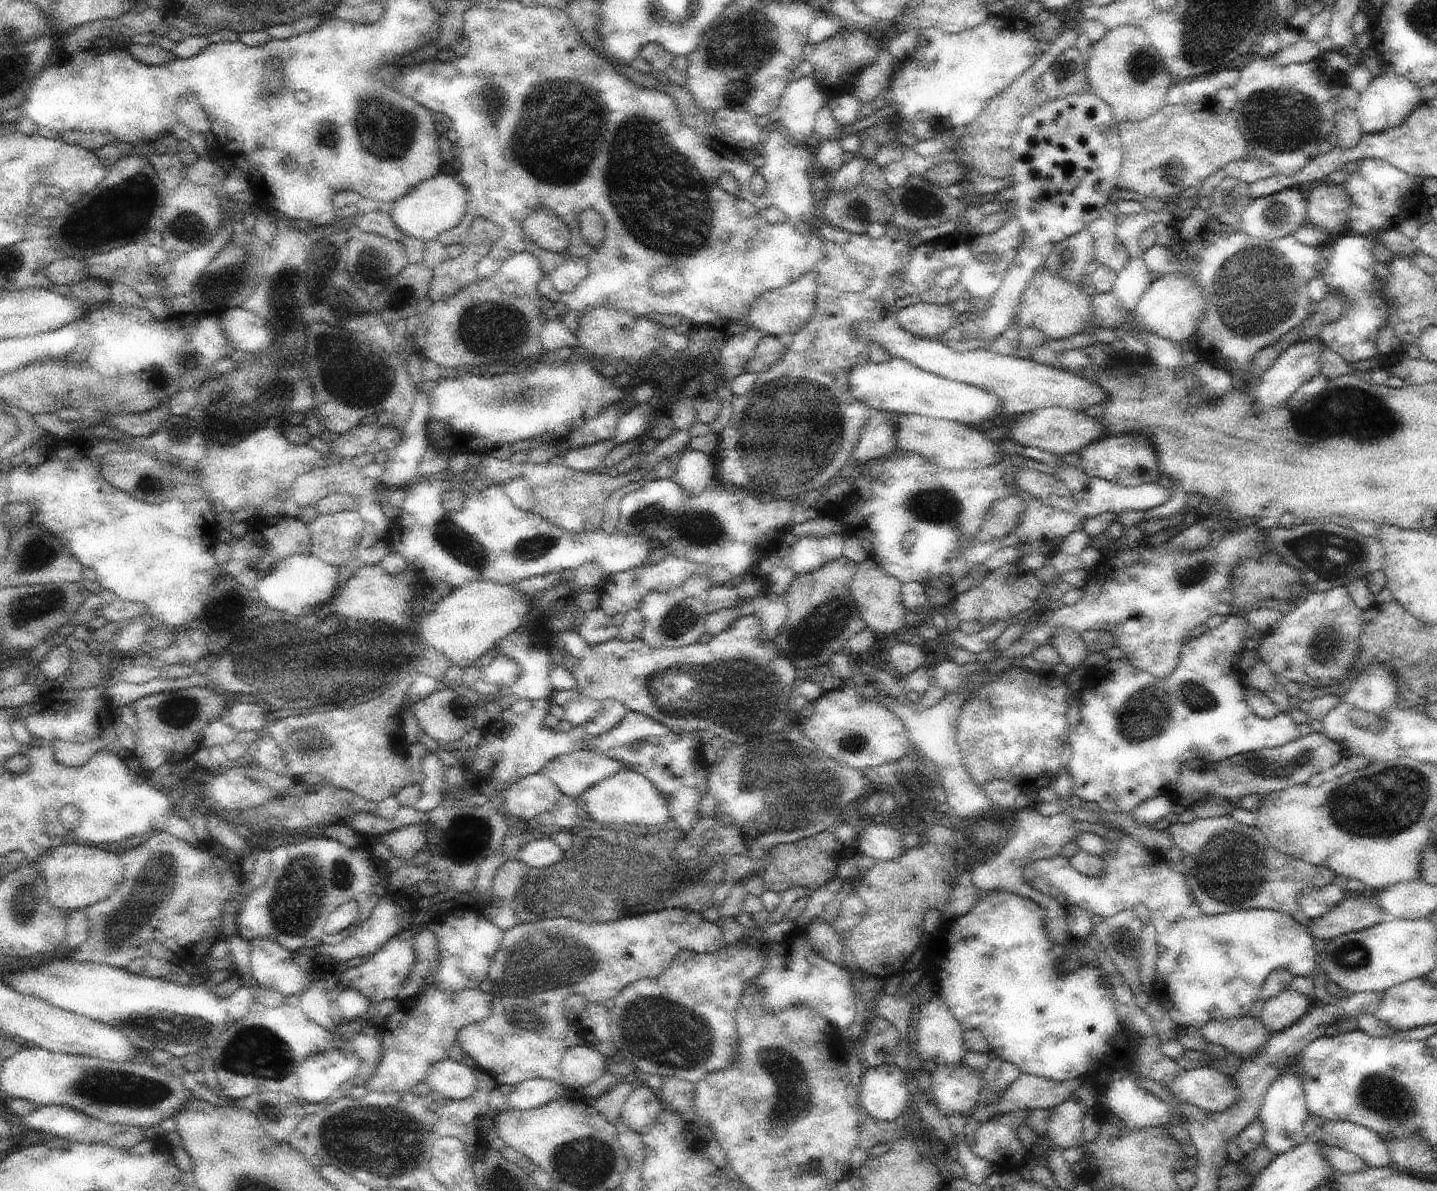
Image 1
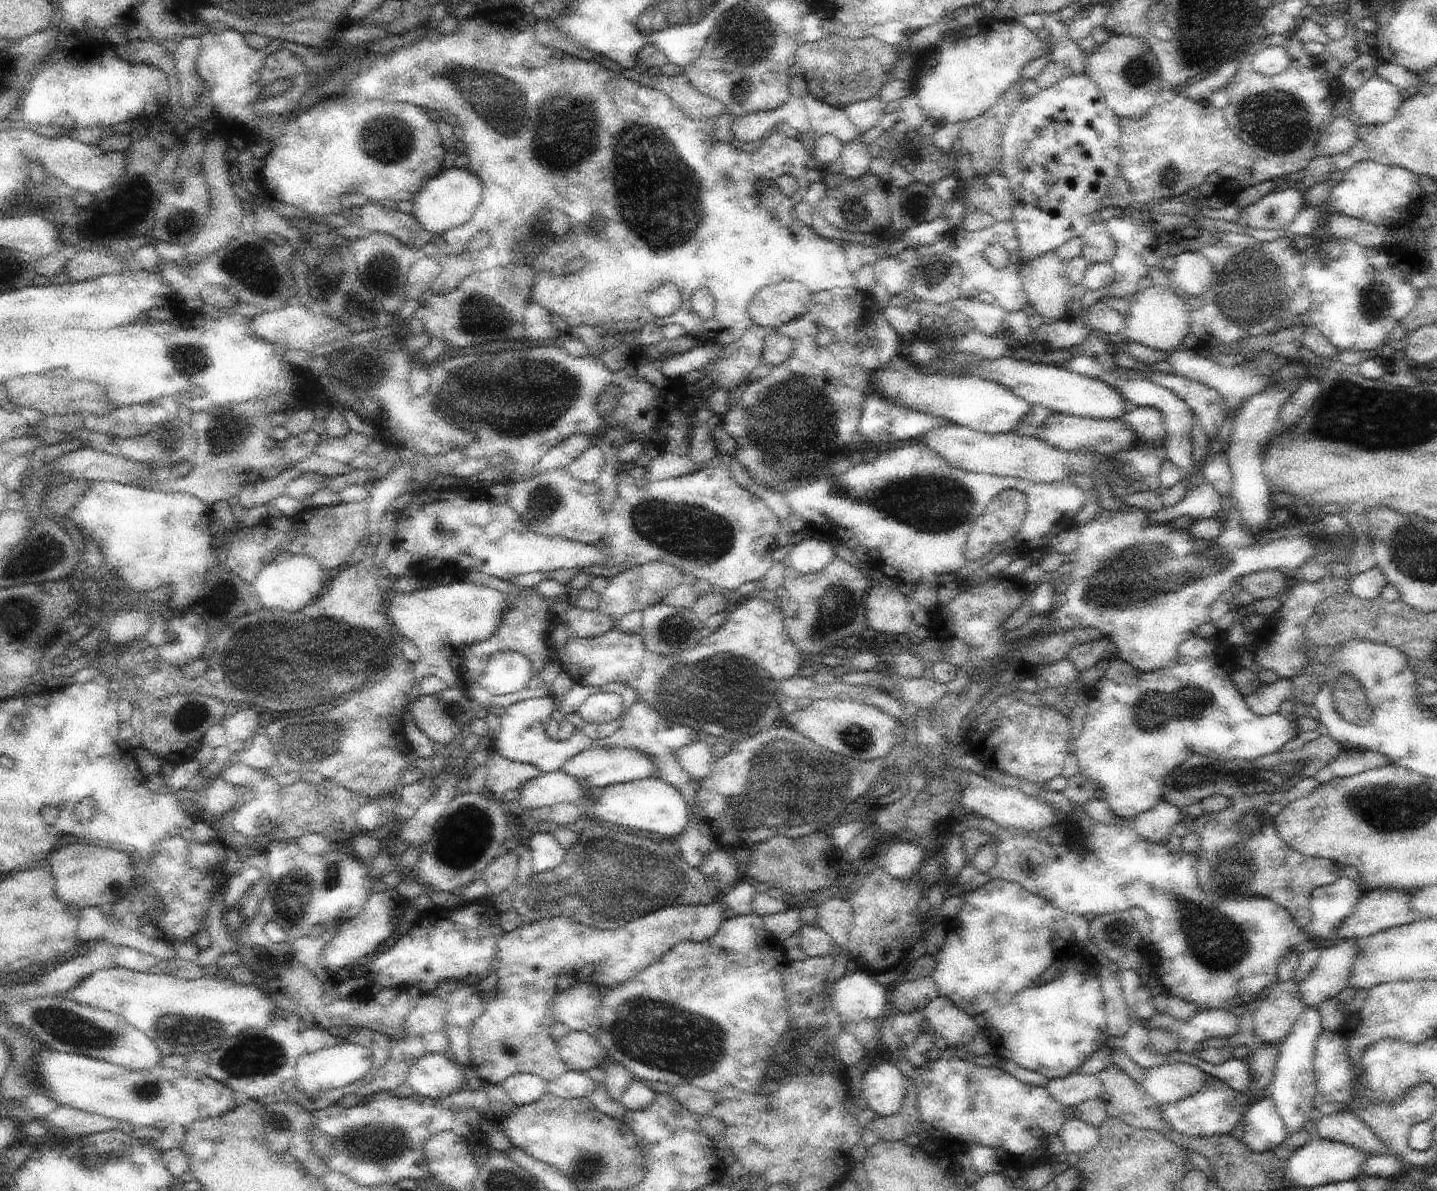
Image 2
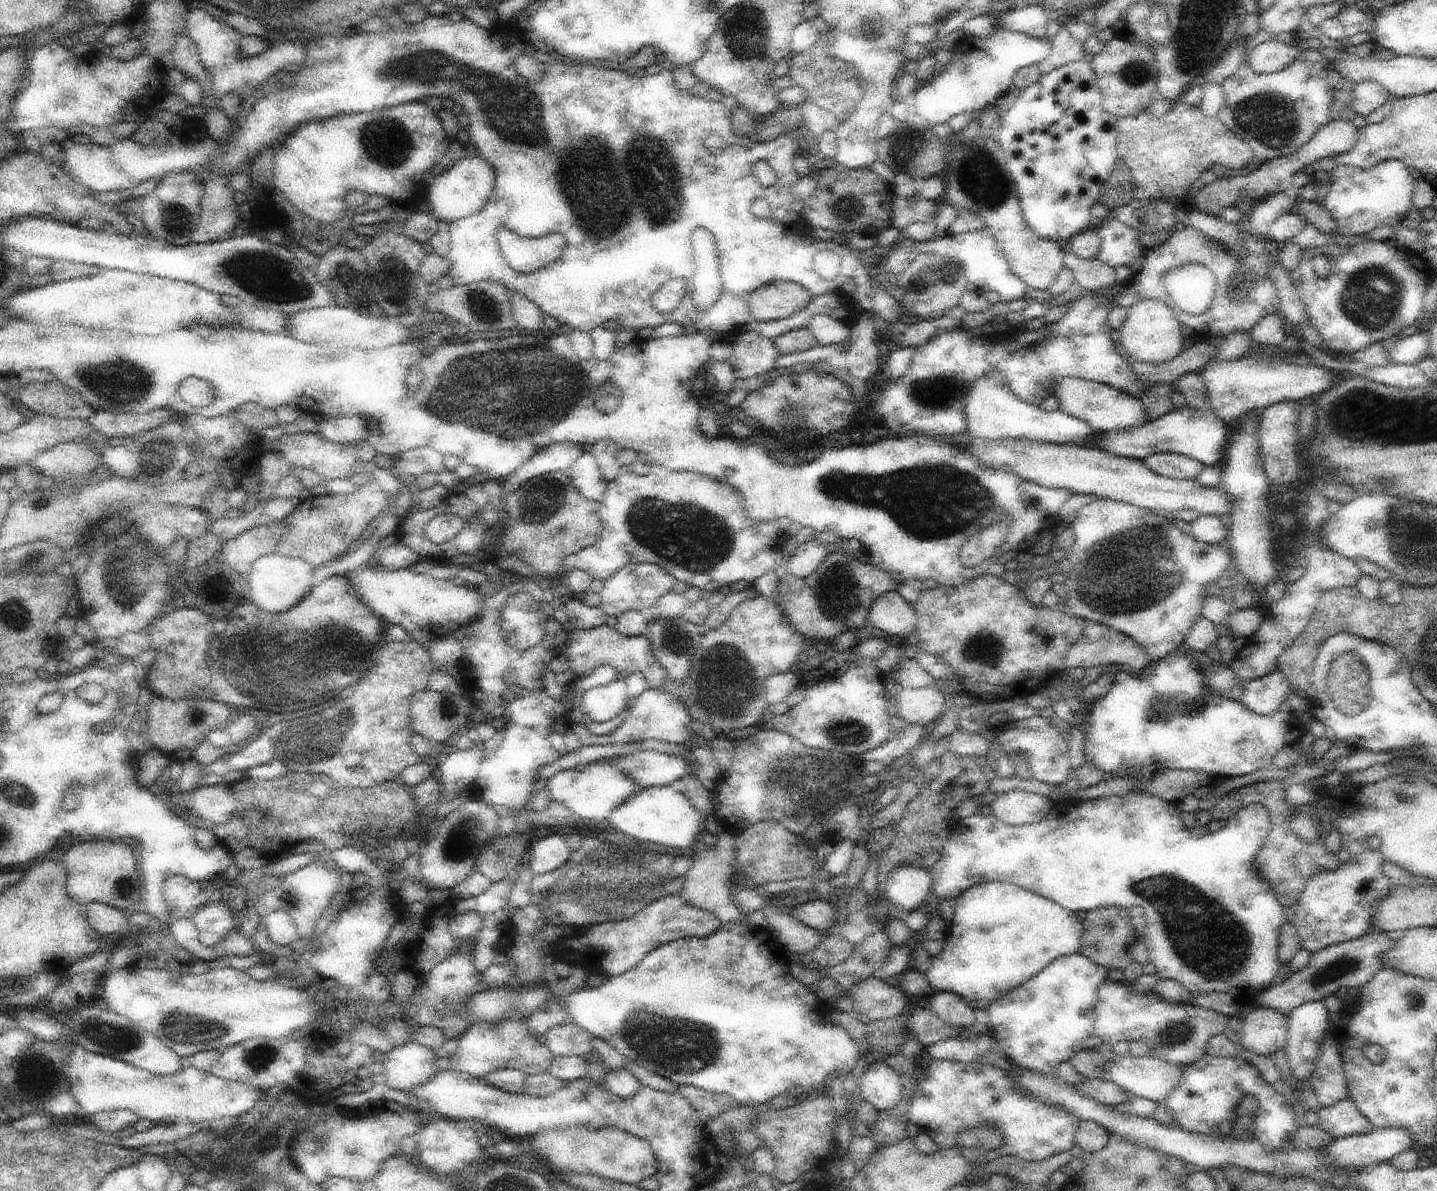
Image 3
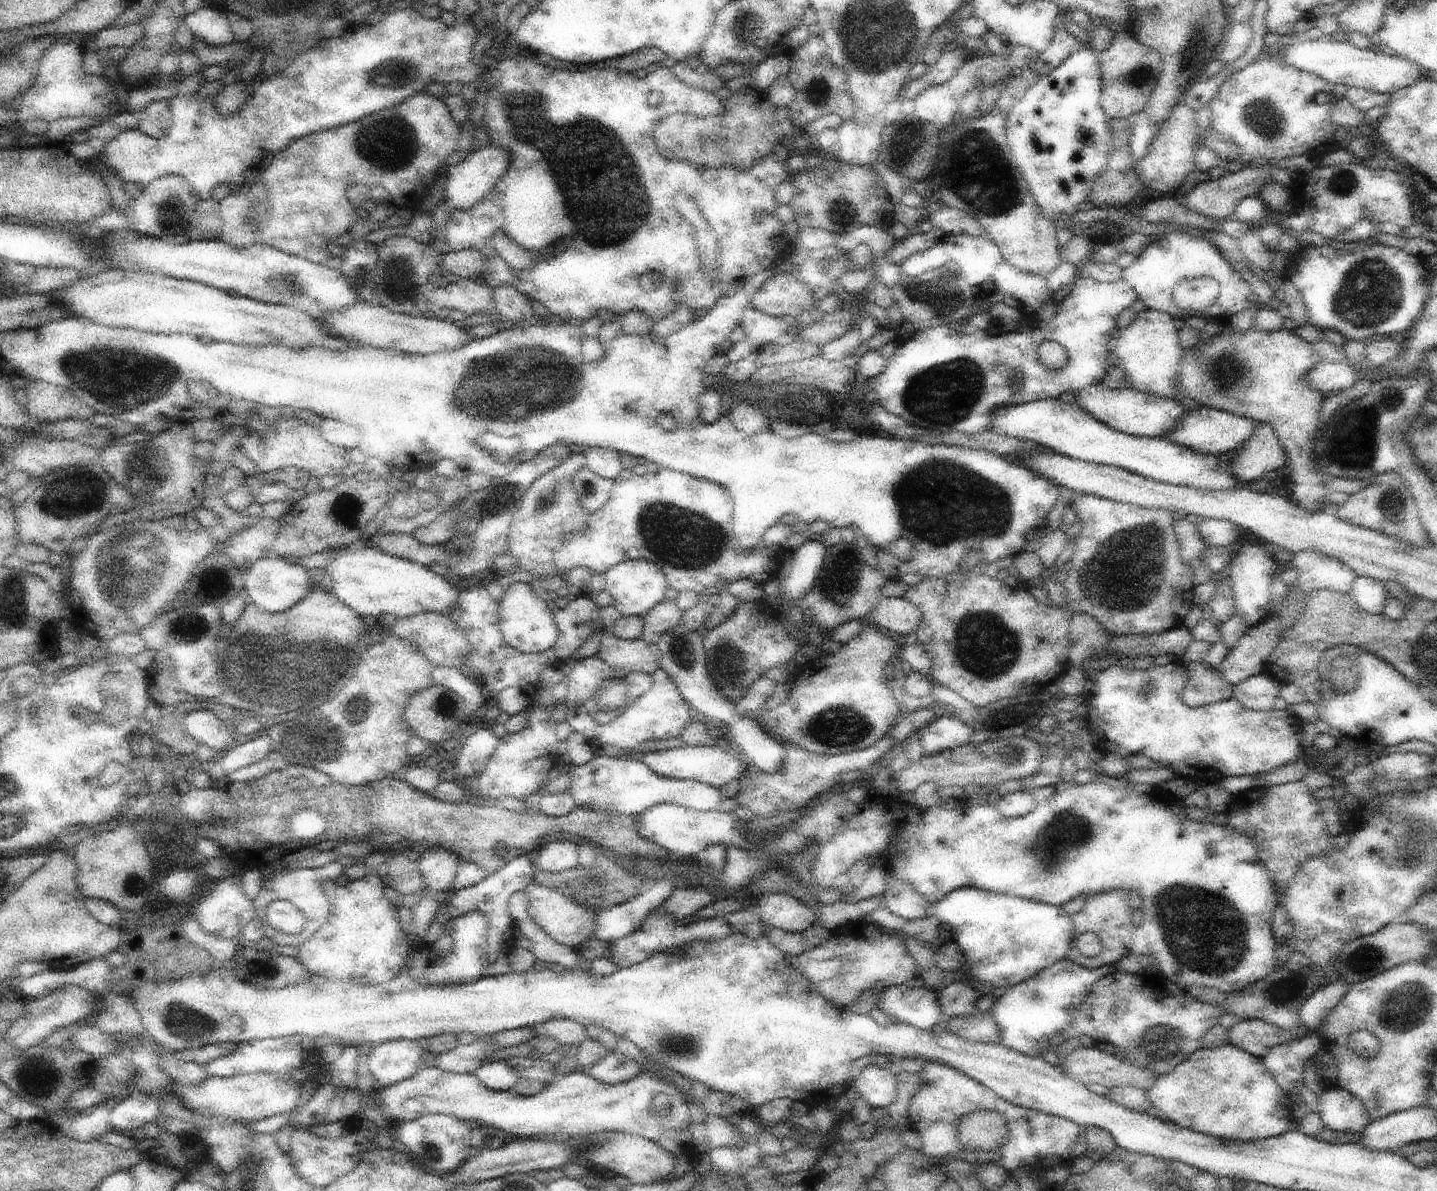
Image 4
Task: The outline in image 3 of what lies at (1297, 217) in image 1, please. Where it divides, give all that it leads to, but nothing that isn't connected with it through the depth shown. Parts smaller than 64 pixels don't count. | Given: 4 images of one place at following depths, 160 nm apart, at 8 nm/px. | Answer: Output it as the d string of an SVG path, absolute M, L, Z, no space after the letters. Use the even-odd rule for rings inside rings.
M1287 191L1271 194L1251 212L1242 230L1255 235L1265 235L1272 223L1286 213L1295 212L1297 192Z

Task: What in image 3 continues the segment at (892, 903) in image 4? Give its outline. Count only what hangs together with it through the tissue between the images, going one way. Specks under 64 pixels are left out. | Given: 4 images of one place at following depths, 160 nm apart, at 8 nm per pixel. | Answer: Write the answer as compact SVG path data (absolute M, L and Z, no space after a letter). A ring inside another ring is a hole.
M902 863L891 870L884 889L887 898L899 908L899 918L904 920L910 911L924 907L926 898L933 892L932 883L929 869Z

